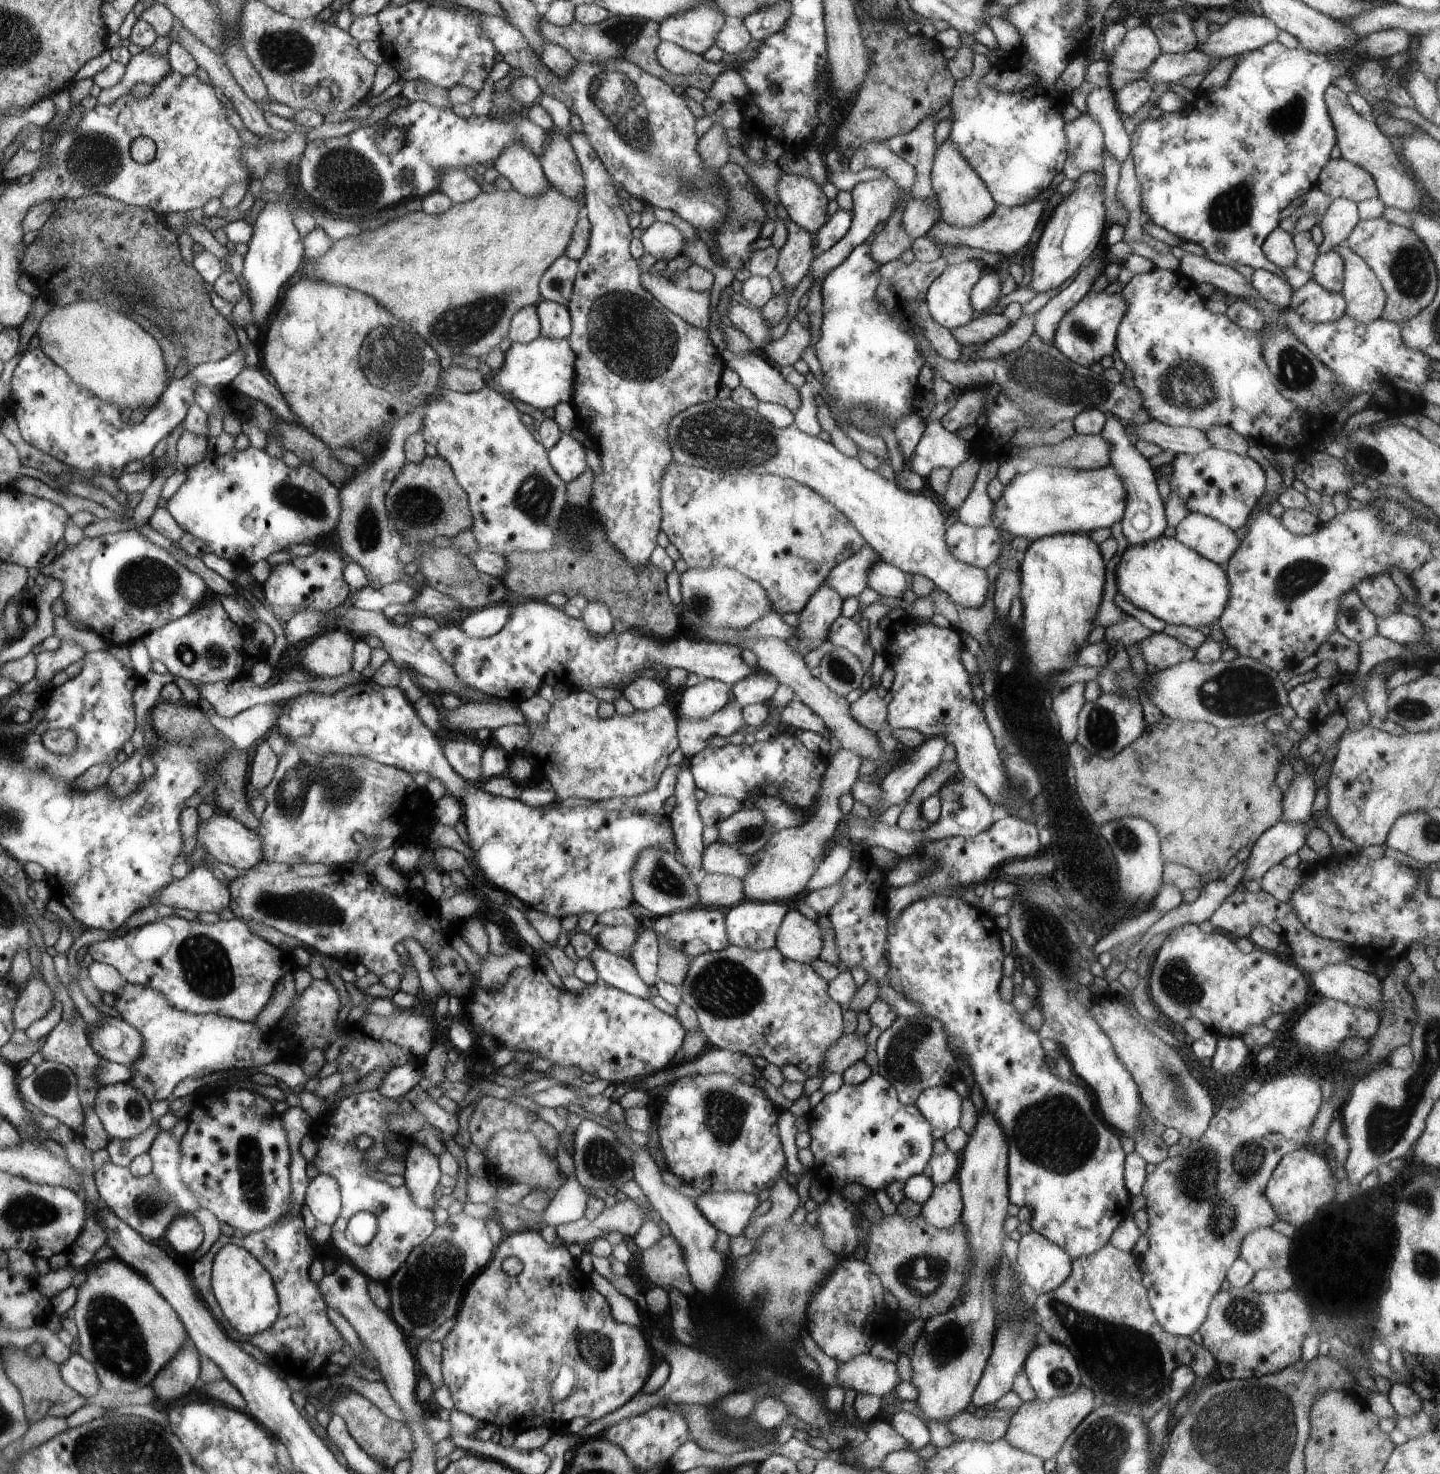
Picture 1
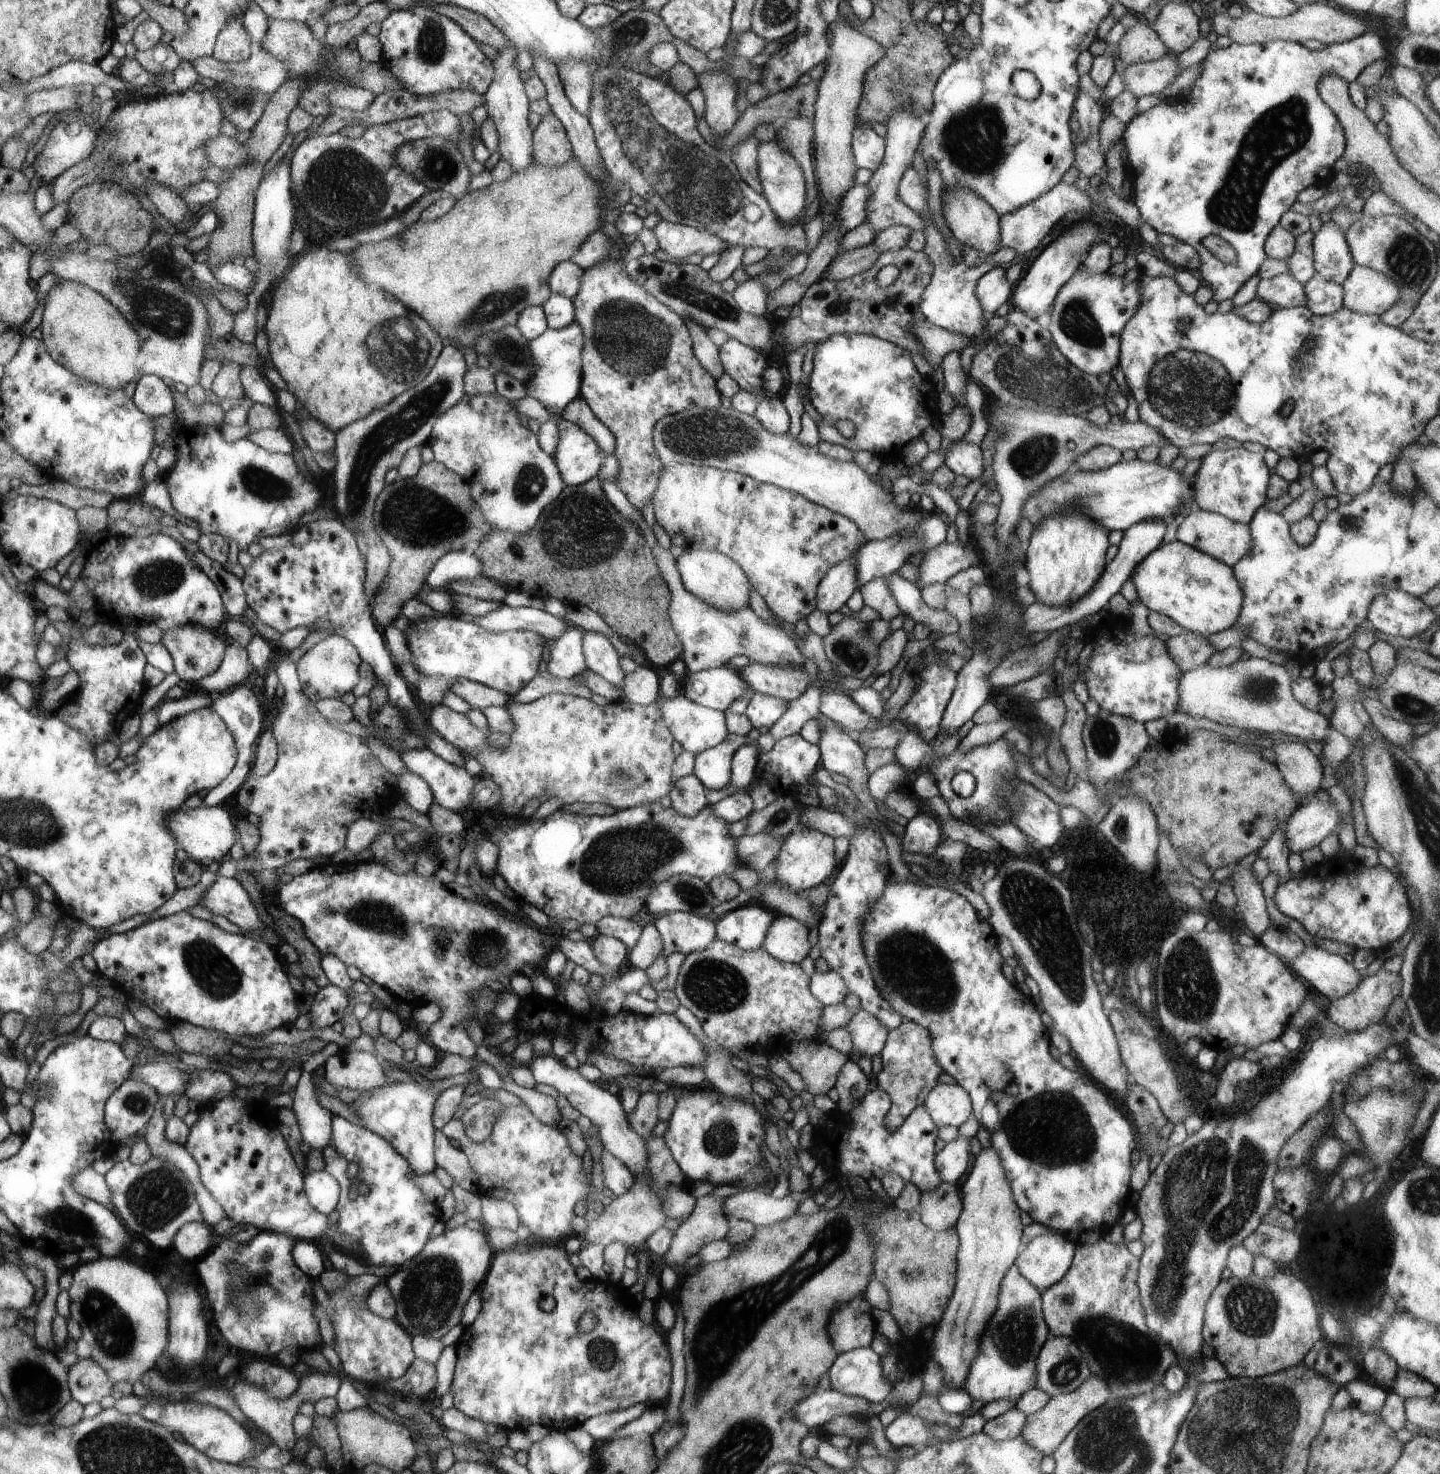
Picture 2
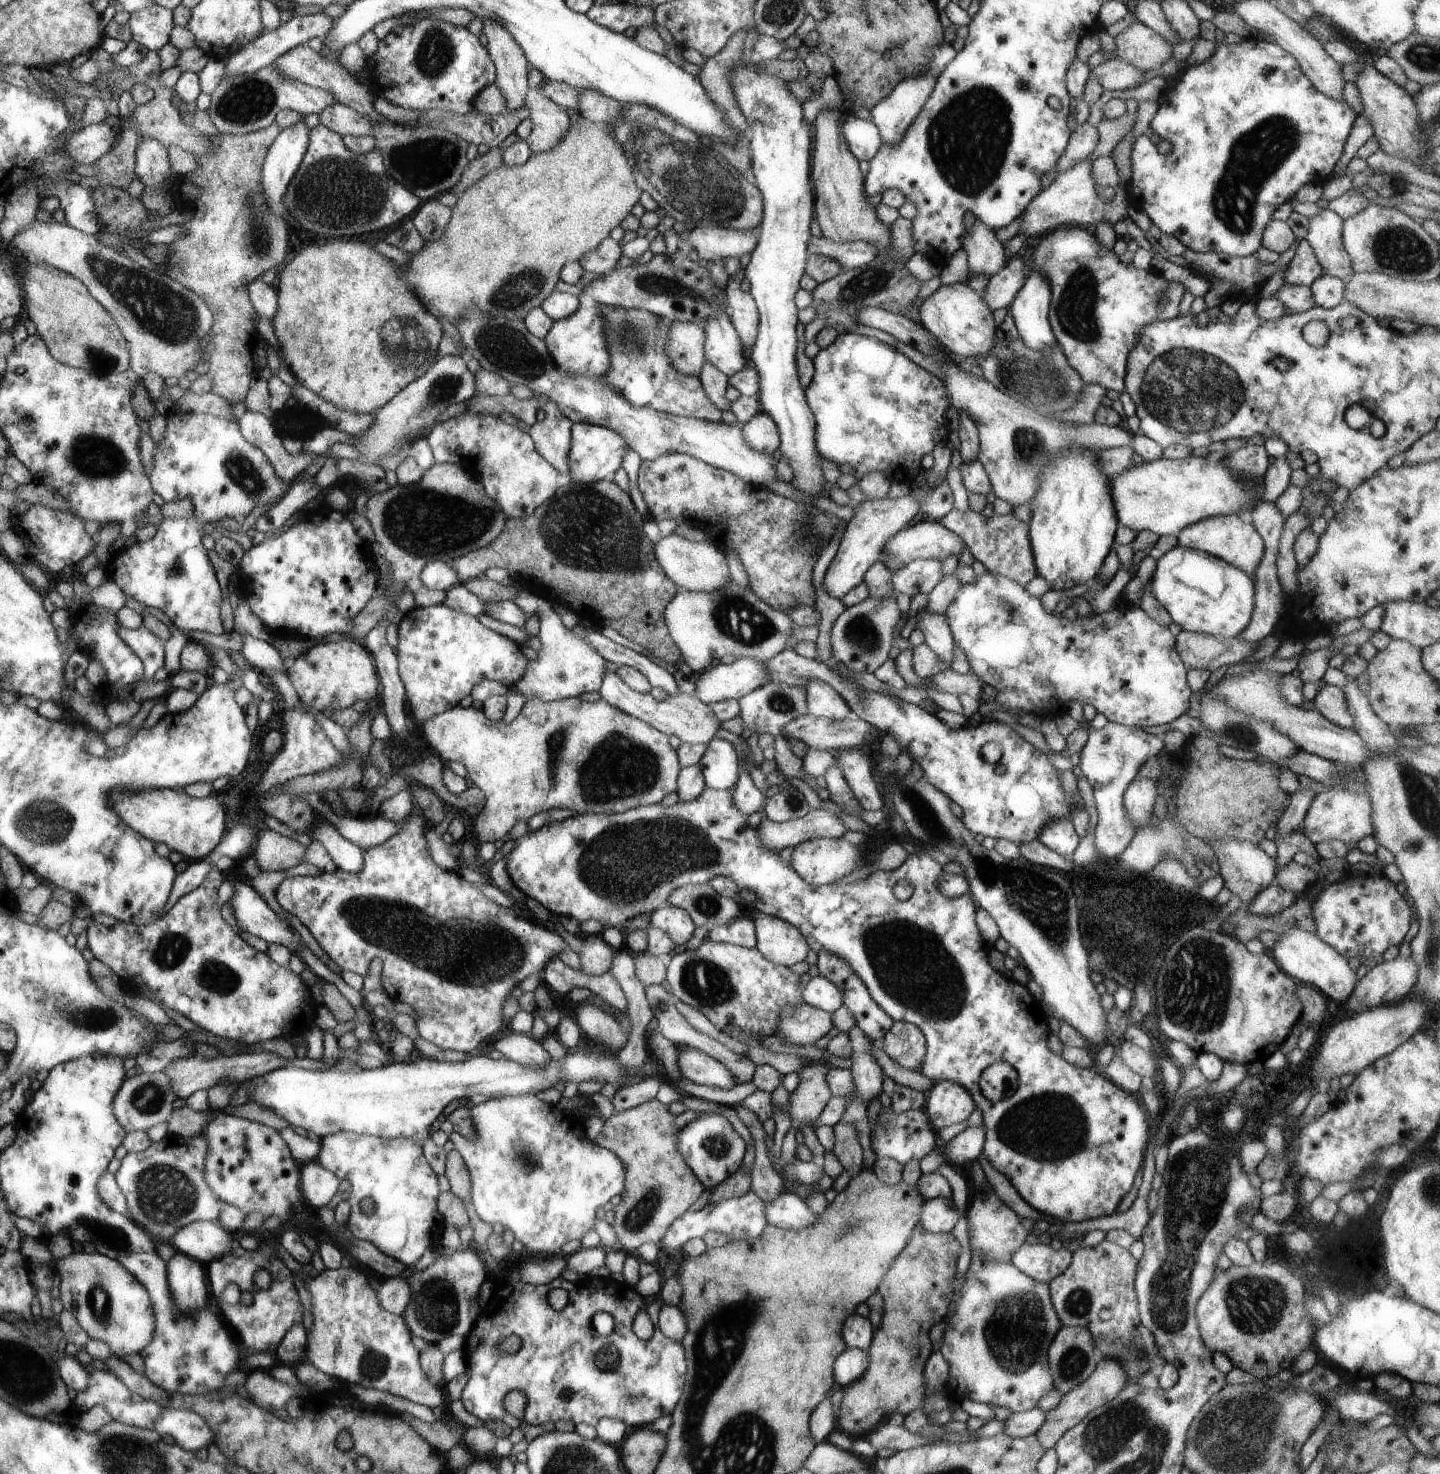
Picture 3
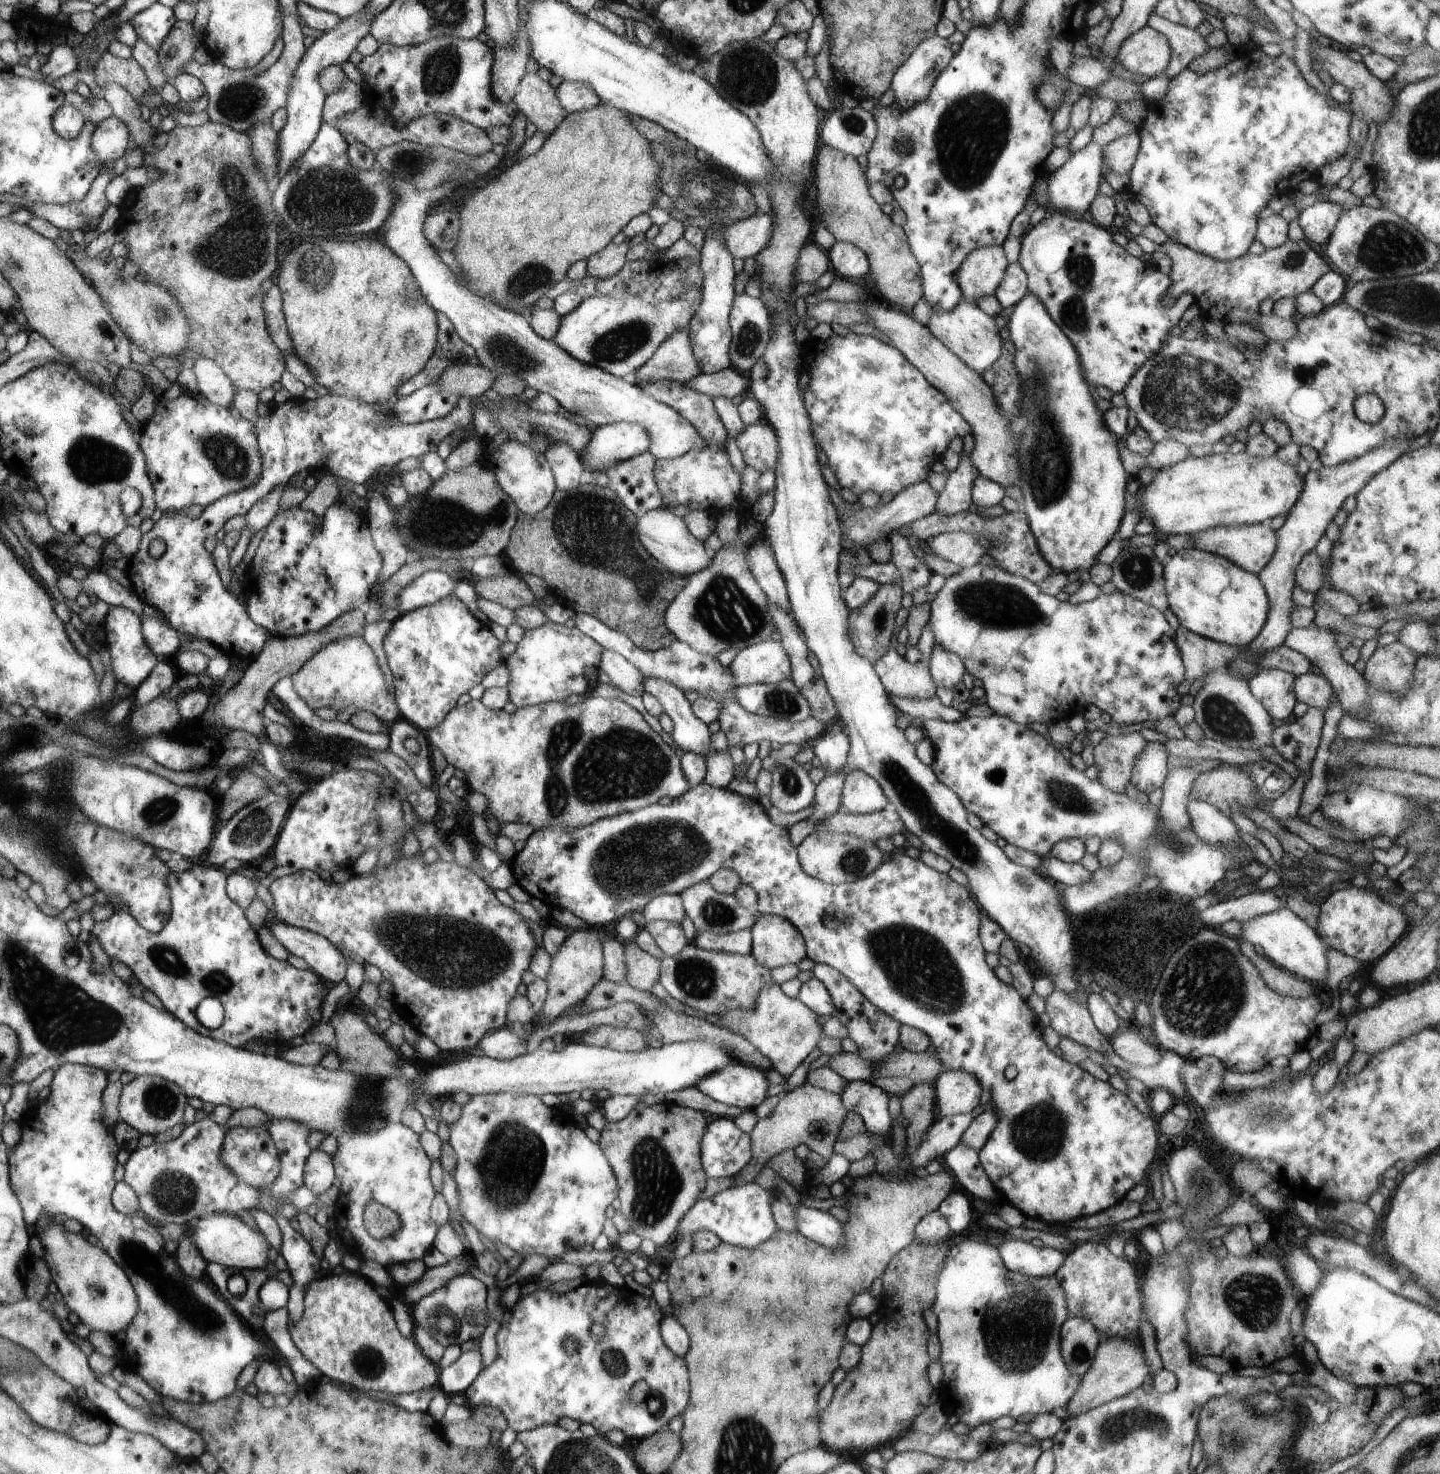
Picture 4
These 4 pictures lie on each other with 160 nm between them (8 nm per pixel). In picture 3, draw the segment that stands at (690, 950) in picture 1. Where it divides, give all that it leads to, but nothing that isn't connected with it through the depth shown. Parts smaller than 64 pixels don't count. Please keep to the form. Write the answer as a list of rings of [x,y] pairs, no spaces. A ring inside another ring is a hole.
[[[670,904],[653,911],[650,924],[669,934],[676,945],[686,944],[697,927],[684,909]]]

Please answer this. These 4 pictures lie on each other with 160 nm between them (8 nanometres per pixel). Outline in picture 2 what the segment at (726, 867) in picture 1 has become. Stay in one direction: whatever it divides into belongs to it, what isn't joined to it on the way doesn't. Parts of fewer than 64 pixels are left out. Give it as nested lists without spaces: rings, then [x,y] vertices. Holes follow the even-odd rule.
[[[766,832],[743,835],[738,838],[738,851],[741,852],[742,859],[749,864],[750,870],[762,873],[773,862],[773,858],[776,858],[784,838],[786,836],[778,838]]]

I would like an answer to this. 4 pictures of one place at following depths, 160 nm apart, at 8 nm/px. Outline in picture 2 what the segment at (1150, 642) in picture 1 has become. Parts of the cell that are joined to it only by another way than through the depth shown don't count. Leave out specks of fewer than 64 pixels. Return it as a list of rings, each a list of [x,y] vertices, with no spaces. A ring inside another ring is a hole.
[[[1186,630],[1176,637],[1167,639],[1165,646],[1168,655],[1182,673],[1207,664],[1216,652],[1206,637]]]

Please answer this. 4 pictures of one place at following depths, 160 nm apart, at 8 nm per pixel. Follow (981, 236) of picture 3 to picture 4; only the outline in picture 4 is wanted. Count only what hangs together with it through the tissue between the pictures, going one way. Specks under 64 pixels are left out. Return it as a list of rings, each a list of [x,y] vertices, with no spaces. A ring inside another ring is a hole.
[[[1002,245],[975,248],[957,270],[962,294],[974,304],[981,296],[993,295],[1008,265]]]

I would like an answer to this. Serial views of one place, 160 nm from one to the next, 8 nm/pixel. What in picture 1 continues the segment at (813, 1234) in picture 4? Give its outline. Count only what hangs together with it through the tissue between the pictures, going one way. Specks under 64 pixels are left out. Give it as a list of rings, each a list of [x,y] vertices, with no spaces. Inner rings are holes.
[[[739,1191],[705,1192],[696,1200],[706,1219],[729,1237],[743,1235],[752,1213],[762,1204],[758,1195]]]

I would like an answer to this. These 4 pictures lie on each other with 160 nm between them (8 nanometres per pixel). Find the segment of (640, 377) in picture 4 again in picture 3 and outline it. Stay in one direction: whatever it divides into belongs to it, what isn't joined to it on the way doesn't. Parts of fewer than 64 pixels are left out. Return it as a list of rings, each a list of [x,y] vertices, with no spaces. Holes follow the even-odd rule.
[[[674,321],[670,324],[666,354],[682,374],[698,376],[705,361],[705,330],[694,323]]]

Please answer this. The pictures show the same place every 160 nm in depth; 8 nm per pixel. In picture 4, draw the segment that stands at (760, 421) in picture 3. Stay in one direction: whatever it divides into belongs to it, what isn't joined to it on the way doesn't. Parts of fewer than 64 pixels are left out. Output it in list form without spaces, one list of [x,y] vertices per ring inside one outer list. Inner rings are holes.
[[[767,421],[746,425],[735,440],[747,466],[760,473],[775,468],[779,446],[775,432]]]

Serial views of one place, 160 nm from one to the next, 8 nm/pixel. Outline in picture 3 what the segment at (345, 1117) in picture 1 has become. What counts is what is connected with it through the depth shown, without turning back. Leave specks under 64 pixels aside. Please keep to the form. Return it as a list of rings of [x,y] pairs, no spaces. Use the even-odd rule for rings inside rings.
[[[338,1131],[326,1135],[321,1140],[316,1161],[338,1178],[346,1179],[351,1184],[352,1195],[348,1200],[351,1211],[345,1226],[354,1237],[371,1242],[380,1252],[401,1262],[406,1268],[420,1259],[432,1244],[439,1244],[438,1232],[443,1232],[442,1226],[444,1226],[444,1218],[436,1210],[436,1198],[440,1194],[440,1186],[438,1186],[438,1176],[432,1172],[420,1143],[412,1143],[404,1137],[387,1139],[374,1135],[359,1135],[352,1131]],[[366,1199],[373,1200],[374,1208],[371,1213],[362,1208],[361,1202]]]

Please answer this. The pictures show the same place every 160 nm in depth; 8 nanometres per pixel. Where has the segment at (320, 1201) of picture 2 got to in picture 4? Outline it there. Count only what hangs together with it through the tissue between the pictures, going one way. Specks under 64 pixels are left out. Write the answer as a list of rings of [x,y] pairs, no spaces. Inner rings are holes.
[[[314,1149],[305,1162],[304,1185],[318,1196],[327,1192],[336,1180],[333,1158],[320,1149]]]

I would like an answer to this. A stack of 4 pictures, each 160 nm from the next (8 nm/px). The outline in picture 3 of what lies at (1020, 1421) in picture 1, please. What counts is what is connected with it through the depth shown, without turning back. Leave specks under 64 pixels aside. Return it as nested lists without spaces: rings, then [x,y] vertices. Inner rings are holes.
[[[1100,1359],[1095,1366],[1094,1372],[1082,1384],[1063,1394],[1058,1406],[1046,1413],[1044,1423],[1035,1432],[1037,1441],[1044,1447],[1045,1451],[1053,1449],[1067,1430],[1076,1426],[1080,1419],[1084,1418],[1089,1412],[1104,1406],[1105,1402],[1112,1400],[1125,1387],[1124,1384],[1127,1383],[1125,1371],[1116,1361]]]

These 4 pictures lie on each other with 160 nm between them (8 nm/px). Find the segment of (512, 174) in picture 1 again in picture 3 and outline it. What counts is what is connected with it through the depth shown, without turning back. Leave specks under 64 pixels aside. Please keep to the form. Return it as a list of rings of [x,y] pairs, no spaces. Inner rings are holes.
[[[483,21],[483,33],[488,39],[486,47],[496,68],[494,84],[506,99],[507,112],[520,110],[525,106],[529,89],[525,51],[500,23]]]

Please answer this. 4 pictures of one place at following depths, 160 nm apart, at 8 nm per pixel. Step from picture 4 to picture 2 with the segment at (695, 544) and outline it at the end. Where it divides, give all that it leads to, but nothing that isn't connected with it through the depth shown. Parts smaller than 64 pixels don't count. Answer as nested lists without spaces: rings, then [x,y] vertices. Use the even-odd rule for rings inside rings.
[[[684,547],[684,552],[676,558],[676,567],[684,586],[712,606],[721,607],[722,611],[740,611],[749,606],[751,588],[749,576],[728,555]]]

